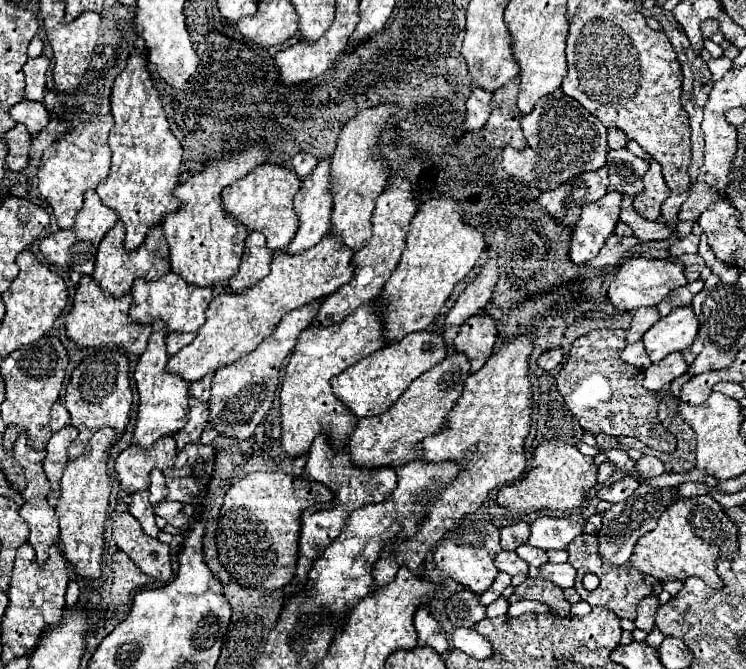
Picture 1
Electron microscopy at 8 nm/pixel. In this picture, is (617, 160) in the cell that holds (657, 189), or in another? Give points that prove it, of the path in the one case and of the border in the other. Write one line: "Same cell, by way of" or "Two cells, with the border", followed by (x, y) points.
Two cells, with the border (633, 198), (635, 198), (636, 195), (642, 193), (642, 191), (644, 191), (645, 189), (643, 178), (644, 175), (648, 172), (649, 162)

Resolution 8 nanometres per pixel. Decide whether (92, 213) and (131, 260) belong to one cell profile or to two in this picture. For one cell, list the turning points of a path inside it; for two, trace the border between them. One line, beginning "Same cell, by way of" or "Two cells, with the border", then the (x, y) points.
Two cells, with the border (92, 276), (100, 243), (103, 241), (106, 233), (119, 220)

